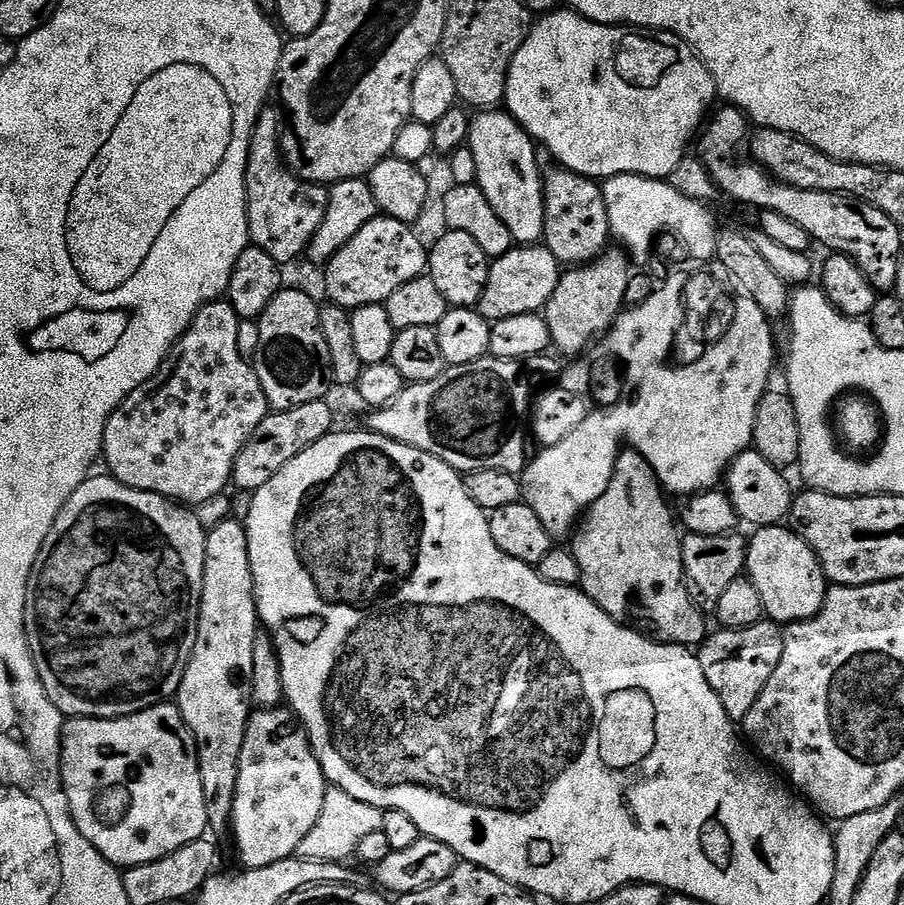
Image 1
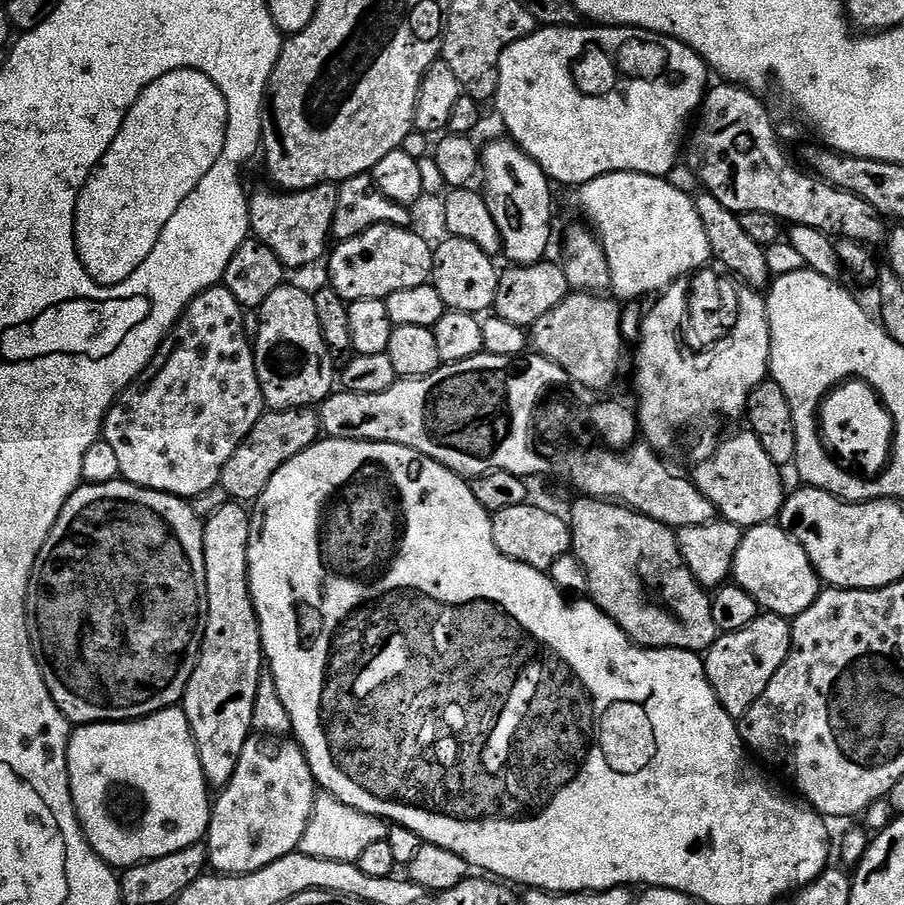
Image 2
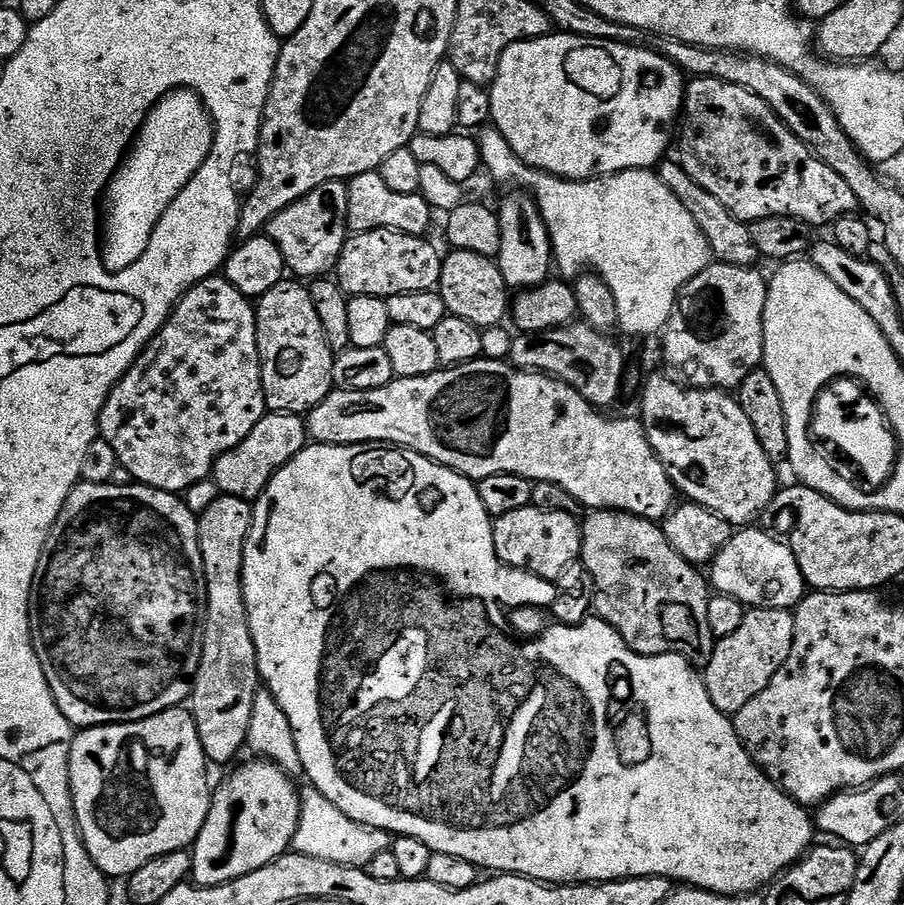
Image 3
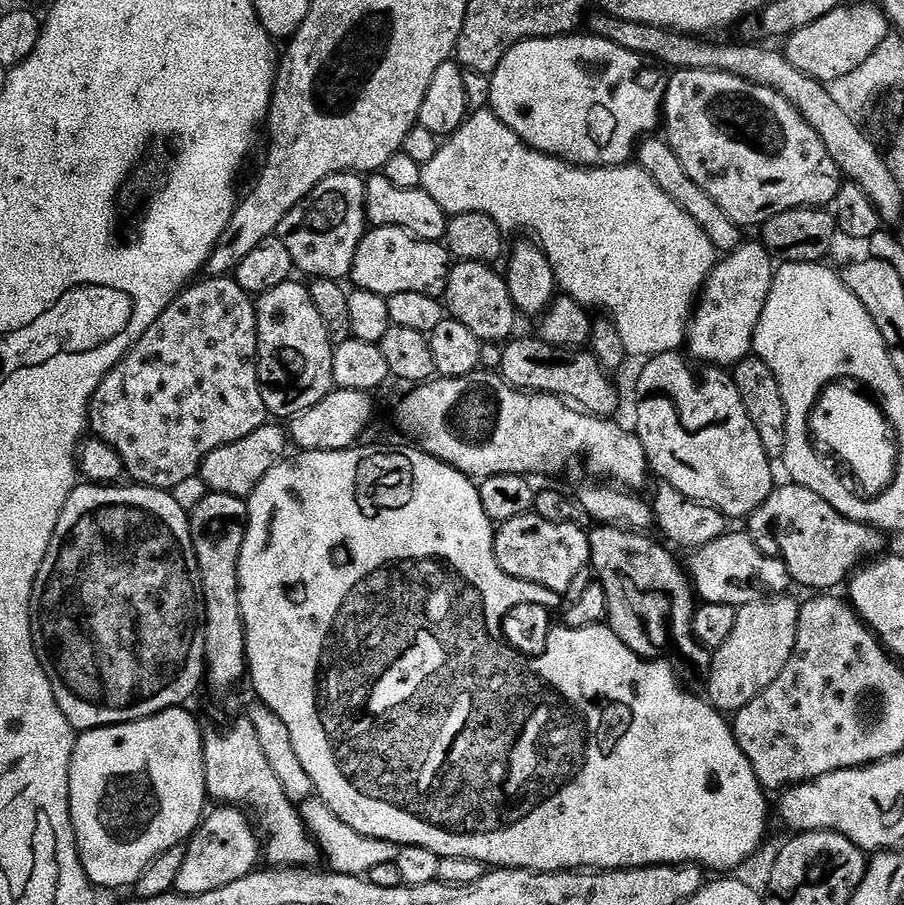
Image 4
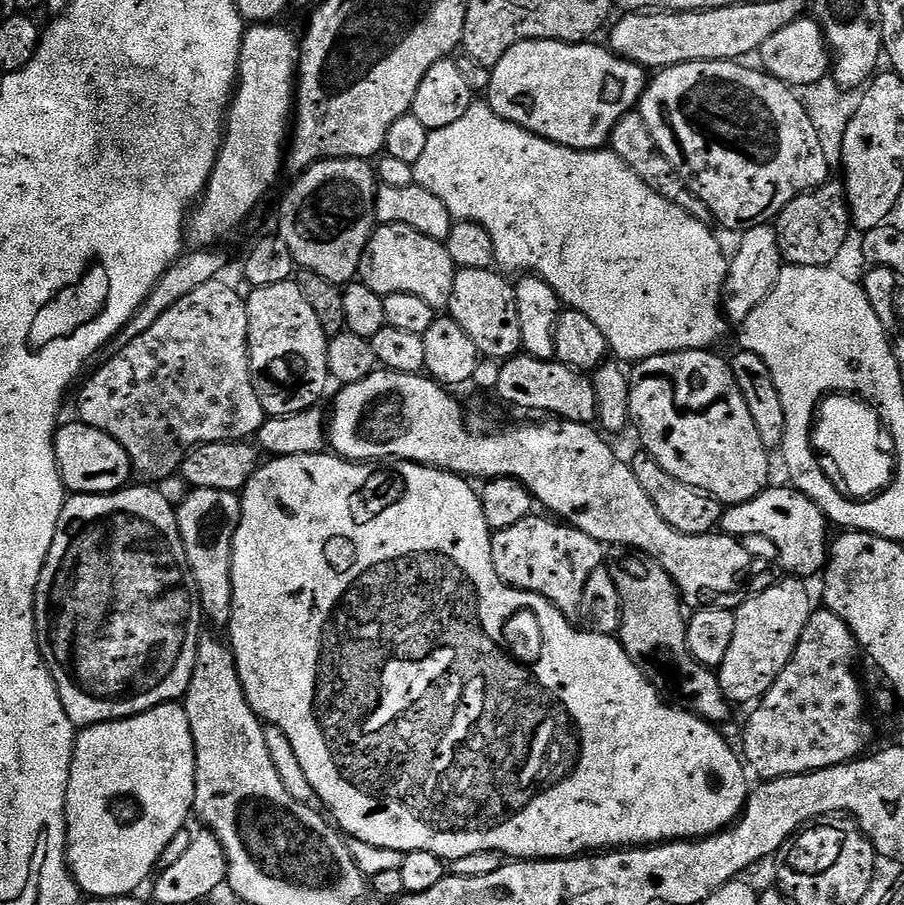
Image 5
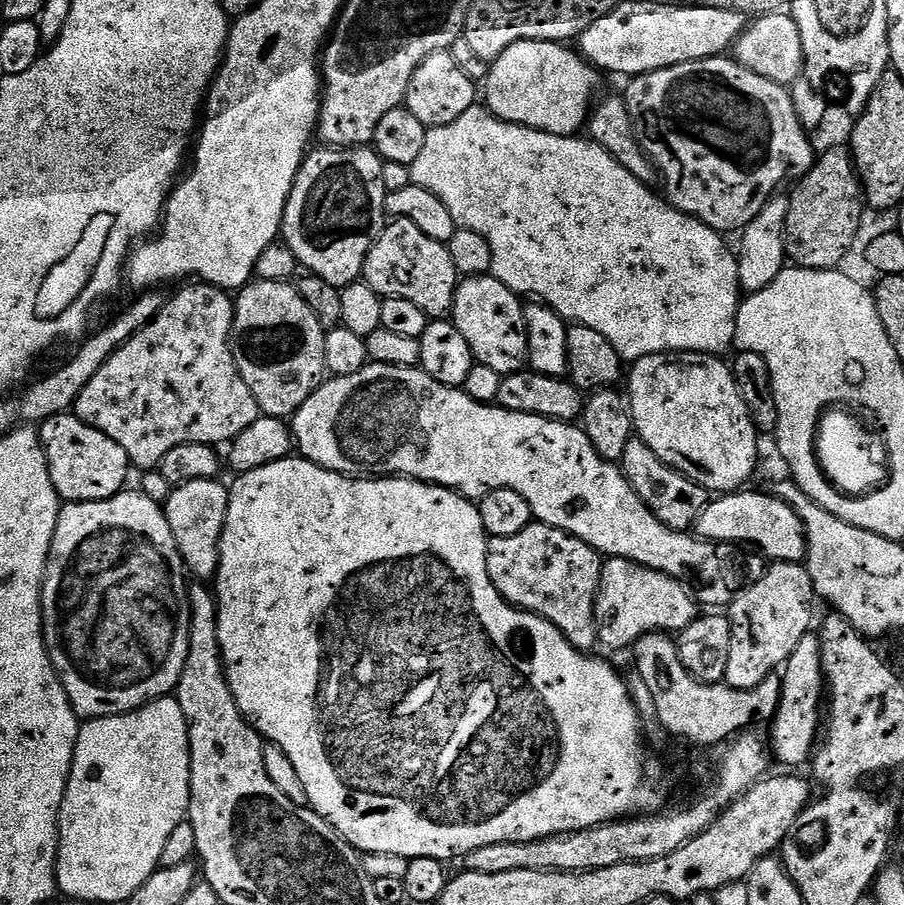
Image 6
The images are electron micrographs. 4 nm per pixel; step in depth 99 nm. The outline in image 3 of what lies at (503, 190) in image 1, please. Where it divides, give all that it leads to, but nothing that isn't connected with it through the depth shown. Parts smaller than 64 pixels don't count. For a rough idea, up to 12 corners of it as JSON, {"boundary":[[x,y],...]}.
{"boundary":[[512,190],[498,207],[498,263],[509,289],[537,288],[554,268],[536,201]]}

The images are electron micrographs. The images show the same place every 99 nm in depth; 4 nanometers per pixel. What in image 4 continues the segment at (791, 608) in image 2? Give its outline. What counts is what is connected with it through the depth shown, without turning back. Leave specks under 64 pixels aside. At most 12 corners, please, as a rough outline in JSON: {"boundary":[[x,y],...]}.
{"boundary":[[735,530],[695,549],[706,604],[783,596],[792,576]]}

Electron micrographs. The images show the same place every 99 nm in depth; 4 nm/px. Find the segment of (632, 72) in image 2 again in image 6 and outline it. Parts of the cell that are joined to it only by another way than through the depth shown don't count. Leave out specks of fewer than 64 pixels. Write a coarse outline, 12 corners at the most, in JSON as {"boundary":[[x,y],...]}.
{"boundary":[[554,40],[491,61],[482,88],[507,124],[577,135],[598,72]]}

